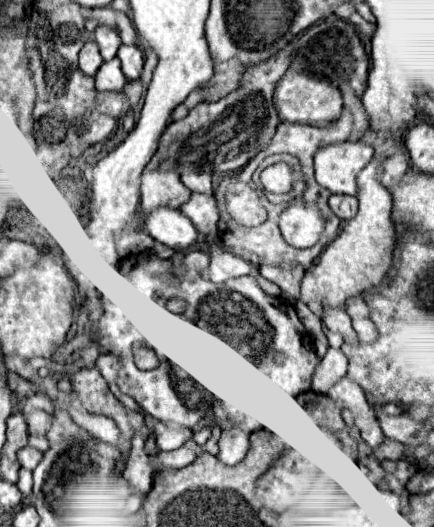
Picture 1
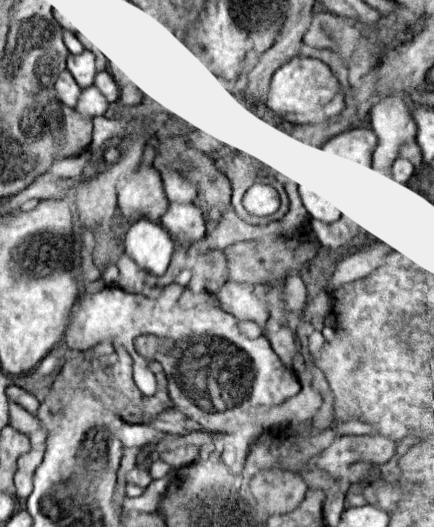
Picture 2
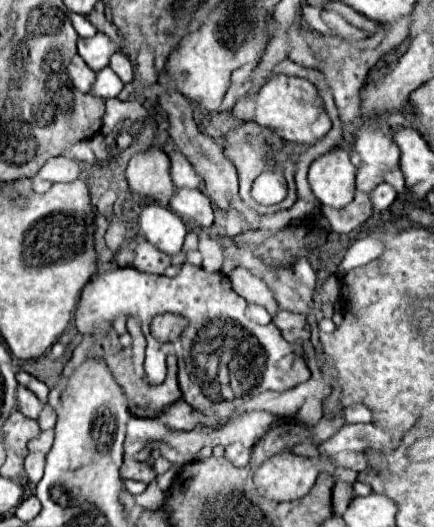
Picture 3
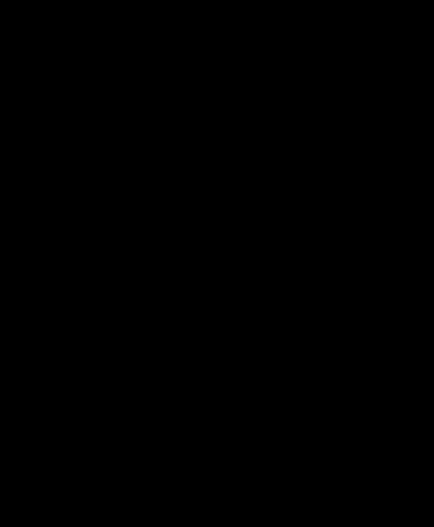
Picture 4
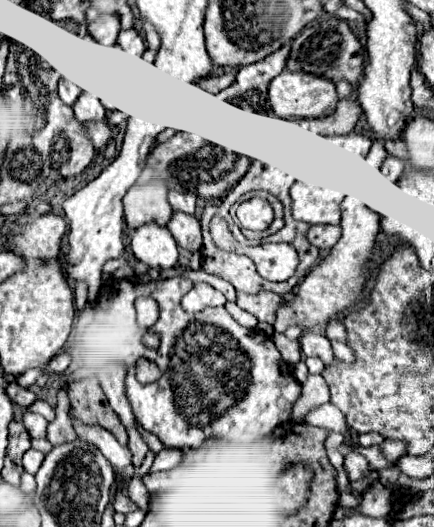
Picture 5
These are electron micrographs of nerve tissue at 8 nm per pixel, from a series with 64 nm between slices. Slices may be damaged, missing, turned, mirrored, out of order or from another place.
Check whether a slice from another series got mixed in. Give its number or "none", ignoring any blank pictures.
none

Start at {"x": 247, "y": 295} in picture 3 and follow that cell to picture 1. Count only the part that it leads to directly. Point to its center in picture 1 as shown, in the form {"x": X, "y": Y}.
{"x": 290, "y": 281}

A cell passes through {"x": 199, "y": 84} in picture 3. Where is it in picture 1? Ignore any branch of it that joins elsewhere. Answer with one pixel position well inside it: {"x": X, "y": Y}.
{"x": 252, "y": 17}

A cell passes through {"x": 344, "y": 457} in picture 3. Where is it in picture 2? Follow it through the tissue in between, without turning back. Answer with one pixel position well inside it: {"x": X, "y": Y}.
{"x": 355, "y": 472}

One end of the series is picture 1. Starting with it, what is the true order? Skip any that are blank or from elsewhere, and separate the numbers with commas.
1, 5, 2, 3

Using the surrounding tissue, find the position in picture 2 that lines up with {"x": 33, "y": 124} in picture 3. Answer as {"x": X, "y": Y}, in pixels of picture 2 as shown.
{"x": 21, "y": 140}

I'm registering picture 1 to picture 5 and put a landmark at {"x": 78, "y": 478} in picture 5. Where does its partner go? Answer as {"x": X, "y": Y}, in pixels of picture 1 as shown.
{"x": 76, "y": 470}

